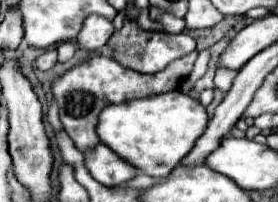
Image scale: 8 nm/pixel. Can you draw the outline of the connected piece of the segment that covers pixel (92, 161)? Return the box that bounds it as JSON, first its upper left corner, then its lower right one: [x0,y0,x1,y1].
[85,144,137,186]

